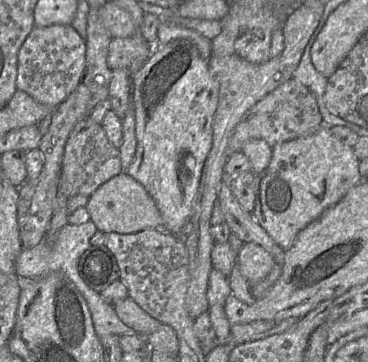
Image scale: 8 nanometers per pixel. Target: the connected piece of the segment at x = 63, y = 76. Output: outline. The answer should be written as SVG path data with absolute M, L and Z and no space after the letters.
M51 25L47 27L38 27L34 26L30 34L27 36L23 44L21 45L18 51L17 59L17 78L16 78L16 89L26 92L37 102L51 106L58 107L66 98L78 87L80 81L83 78L85 70L85 61L86 61L86 46L85 40L80 36L80 34L75 30L71 25Z

